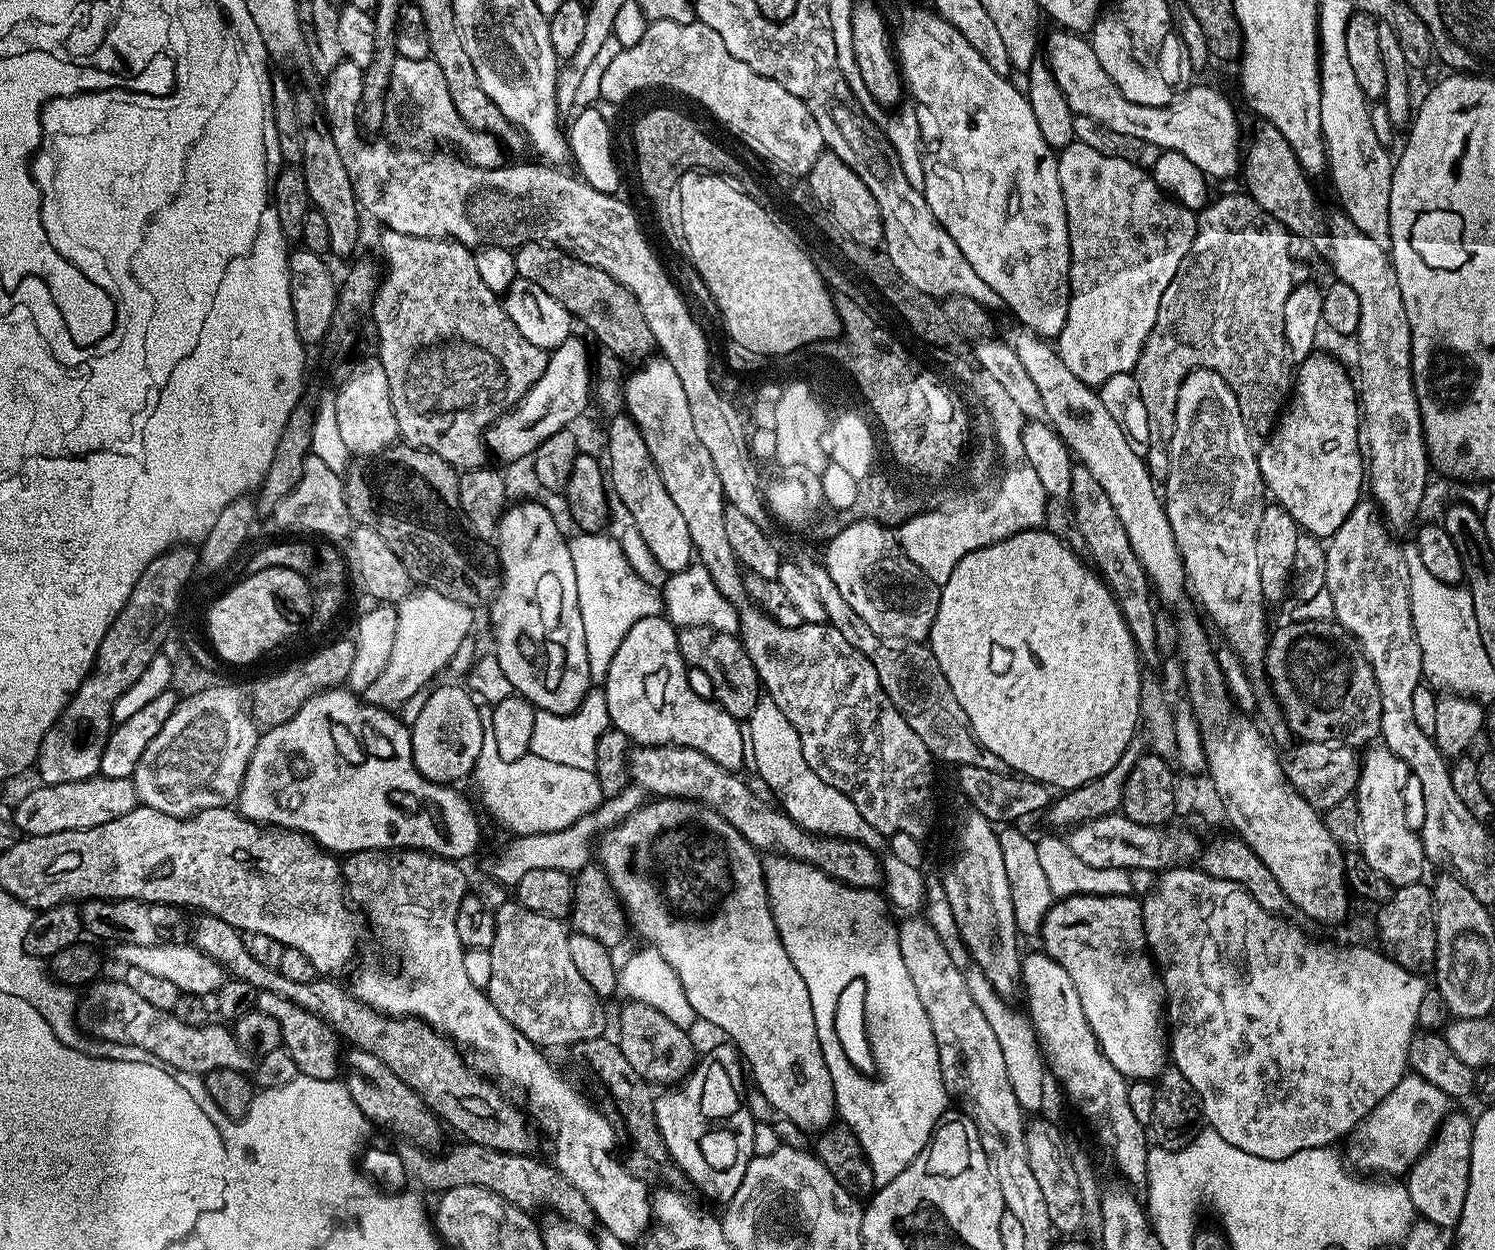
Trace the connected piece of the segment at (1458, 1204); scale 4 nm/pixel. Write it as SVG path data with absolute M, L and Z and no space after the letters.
M1449 1111L1447 1118L1441 1122L1435 1138L1415 1164L1406 1173L1406 1183L1410 1202L1416 1207L1423 1219L1434 1222L1445 1230L1455 1229L1456 1223L1462 1218L1462 1206L1466 1206L1466 1190L1470 1182L1470 1146L1472 1145L1472 1126L1474 1120L1464 1112Z

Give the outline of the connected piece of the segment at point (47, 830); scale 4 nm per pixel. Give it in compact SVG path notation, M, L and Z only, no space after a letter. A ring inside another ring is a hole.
M97 774L82 782L36 786L33 792L21 798L20 805L15 805L14 815L16 827L24 836L45 836L102 826L102 822L110 822L137 806L136 787L131 779L106 778Z

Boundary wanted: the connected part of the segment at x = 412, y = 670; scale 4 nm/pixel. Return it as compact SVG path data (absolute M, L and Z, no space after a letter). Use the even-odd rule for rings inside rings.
M426 587L409 591L395 607L397 628L389 661L362 694L362 699L368 704L389 710L400 710L407 700L414 699L433 683L431 680L455 658L456 651L463 646L474 616L473 609L462 602L454 602L454 598L446 598L446 594L438 594Z

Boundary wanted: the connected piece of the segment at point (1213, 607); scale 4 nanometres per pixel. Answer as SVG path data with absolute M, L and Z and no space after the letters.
M1200 368L1197 372L1191 372L1182 382L1182 386L1178 390L1174 430L1172 431L1172 440L1168 444L1168 478L1162 484L1162 499L1164 501L1164 509L1168 515L1168 521L1170 522L1170 530L1174 530L1174 542L1182 554L1184 575L1187 583L1190 585L1191 595L1193 592L1200 599L1201 606L1208 611L1209 618L1218 627L1224 628L1224 636L1228 639L1229 646L1236 651L1234 653L1235 659L1239 661L1249 677L1256 682L1259 682L1259 680L1263 681L1266 676L1264 656L1268 652L1270 627L1268 628L1268 620L1264 617L1266 601L1262 594L1262 581L1258 575L1258 538L1256 535L1258 534L1258 526L1262 522L1262 514L1266 507L1266 489L1264 479L1260 477L1260 462L1257 449L1254 447L1253 441L1249 440L1246 434L1246 422L1242 422L1242 410L1238 410L1236 392L1230 390L1230 386L1217 372L1211 372L1205 368Z

